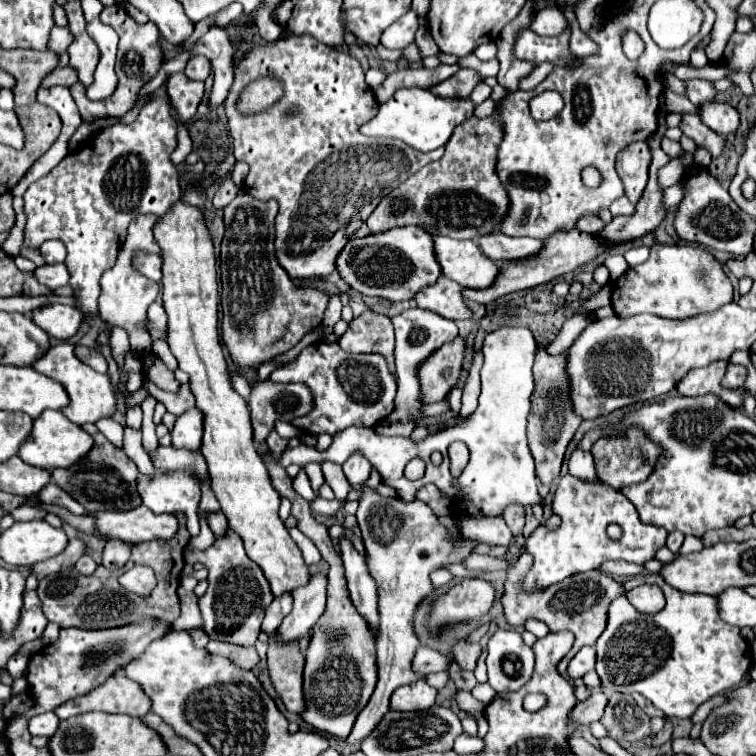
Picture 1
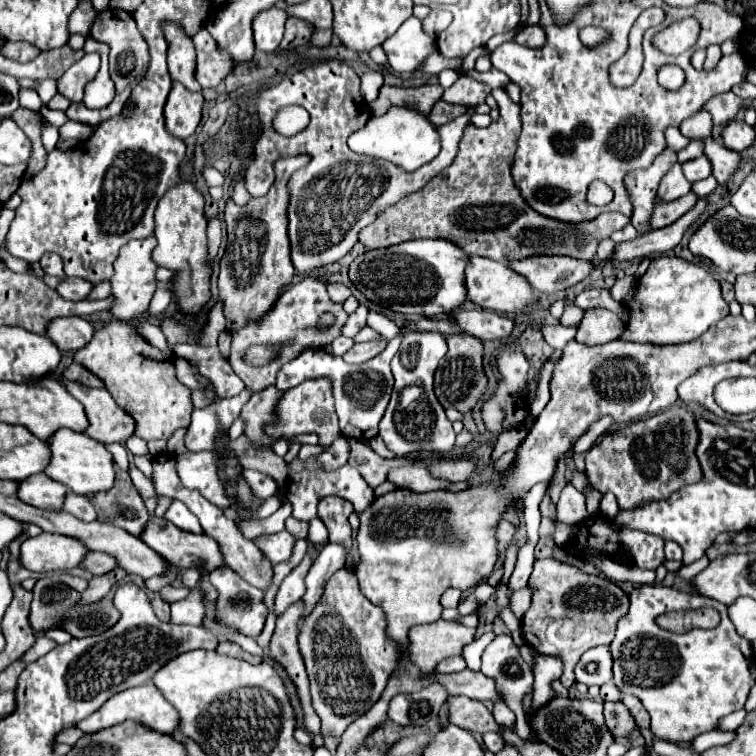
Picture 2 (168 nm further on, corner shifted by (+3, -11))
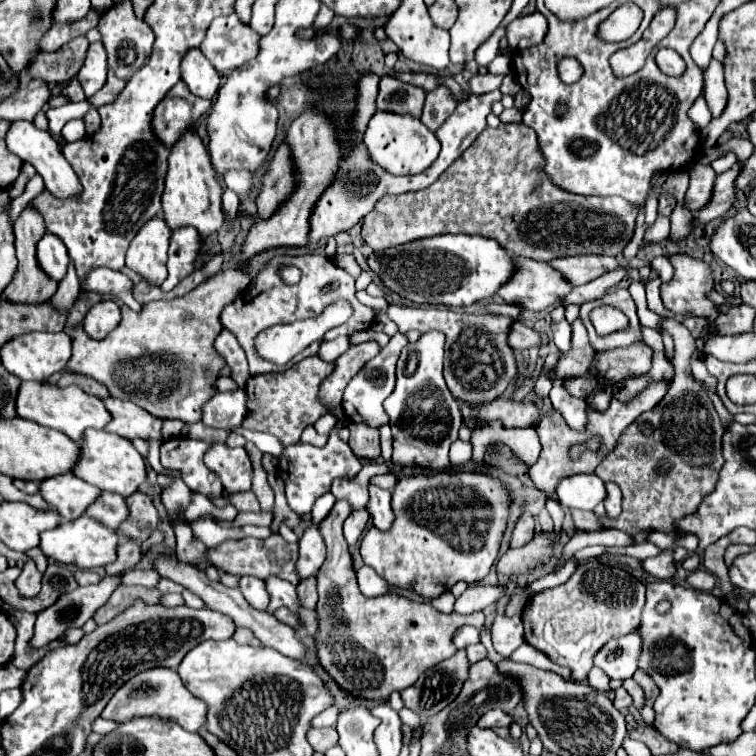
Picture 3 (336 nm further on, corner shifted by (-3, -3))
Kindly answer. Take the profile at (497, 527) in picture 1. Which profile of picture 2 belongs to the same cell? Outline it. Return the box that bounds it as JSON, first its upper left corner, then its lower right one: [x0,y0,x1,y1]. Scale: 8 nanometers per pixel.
[496,521,514,549]

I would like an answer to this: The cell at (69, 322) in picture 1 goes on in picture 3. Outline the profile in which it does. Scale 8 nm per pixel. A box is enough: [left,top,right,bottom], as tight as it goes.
[84,301,122,339]

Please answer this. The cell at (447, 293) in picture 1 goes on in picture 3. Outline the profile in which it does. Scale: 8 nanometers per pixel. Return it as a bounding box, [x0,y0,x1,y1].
[508,321,542,349]

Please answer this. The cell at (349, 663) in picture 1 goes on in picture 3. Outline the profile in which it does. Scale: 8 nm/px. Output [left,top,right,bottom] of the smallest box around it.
[316,501,484,699]

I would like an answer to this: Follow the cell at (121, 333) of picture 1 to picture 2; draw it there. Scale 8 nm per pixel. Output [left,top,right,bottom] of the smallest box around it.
[54,373,134,443]

